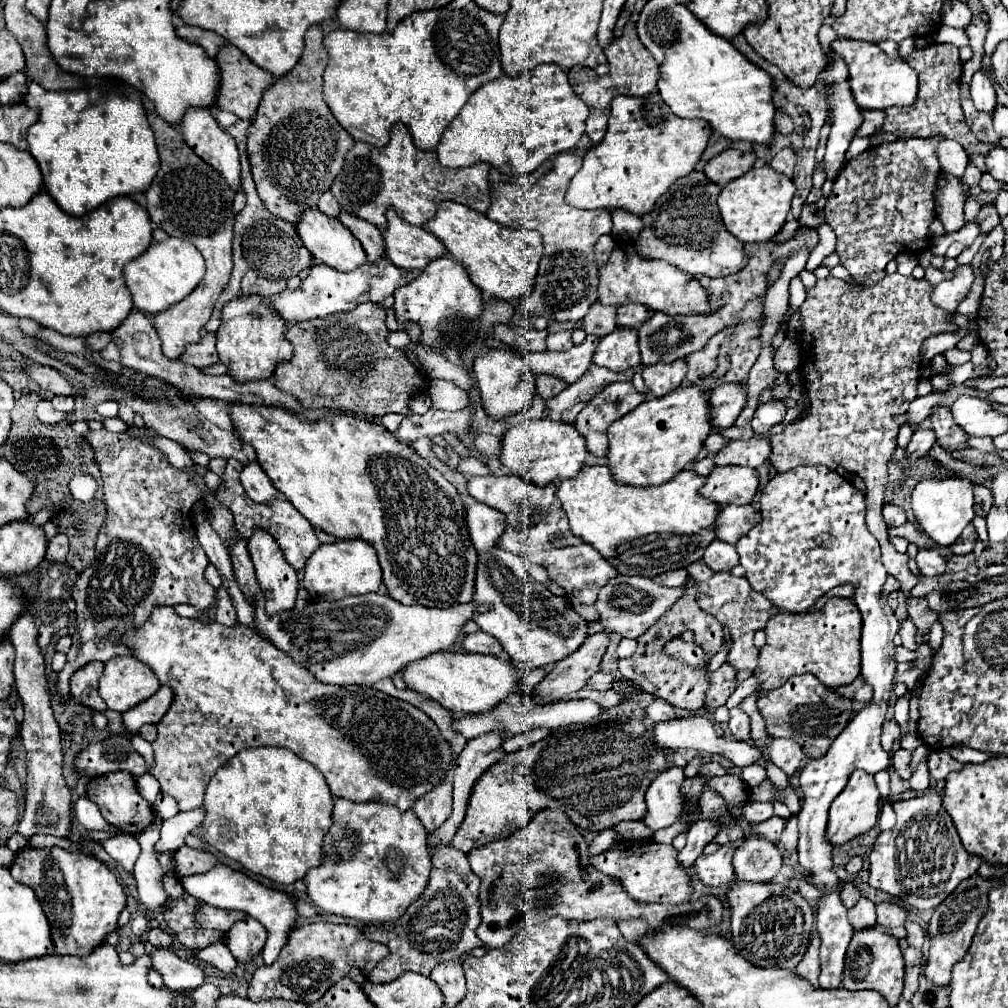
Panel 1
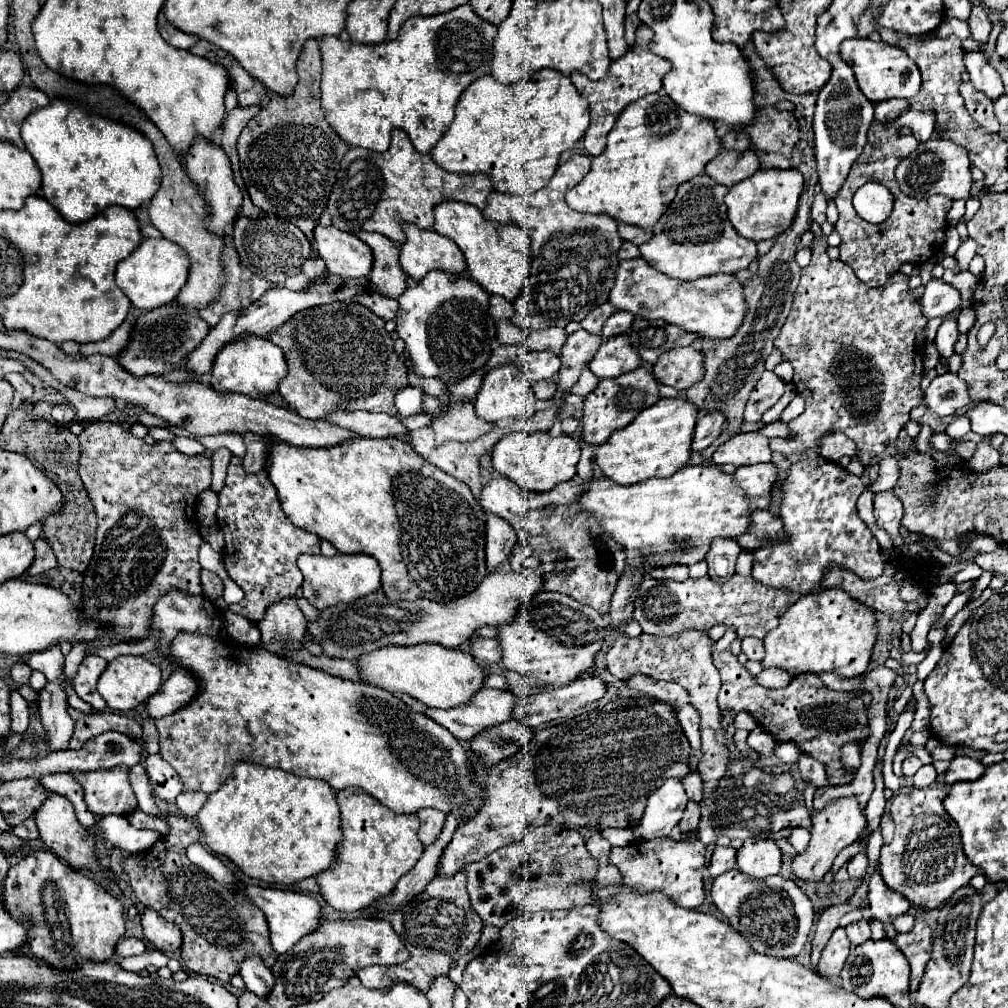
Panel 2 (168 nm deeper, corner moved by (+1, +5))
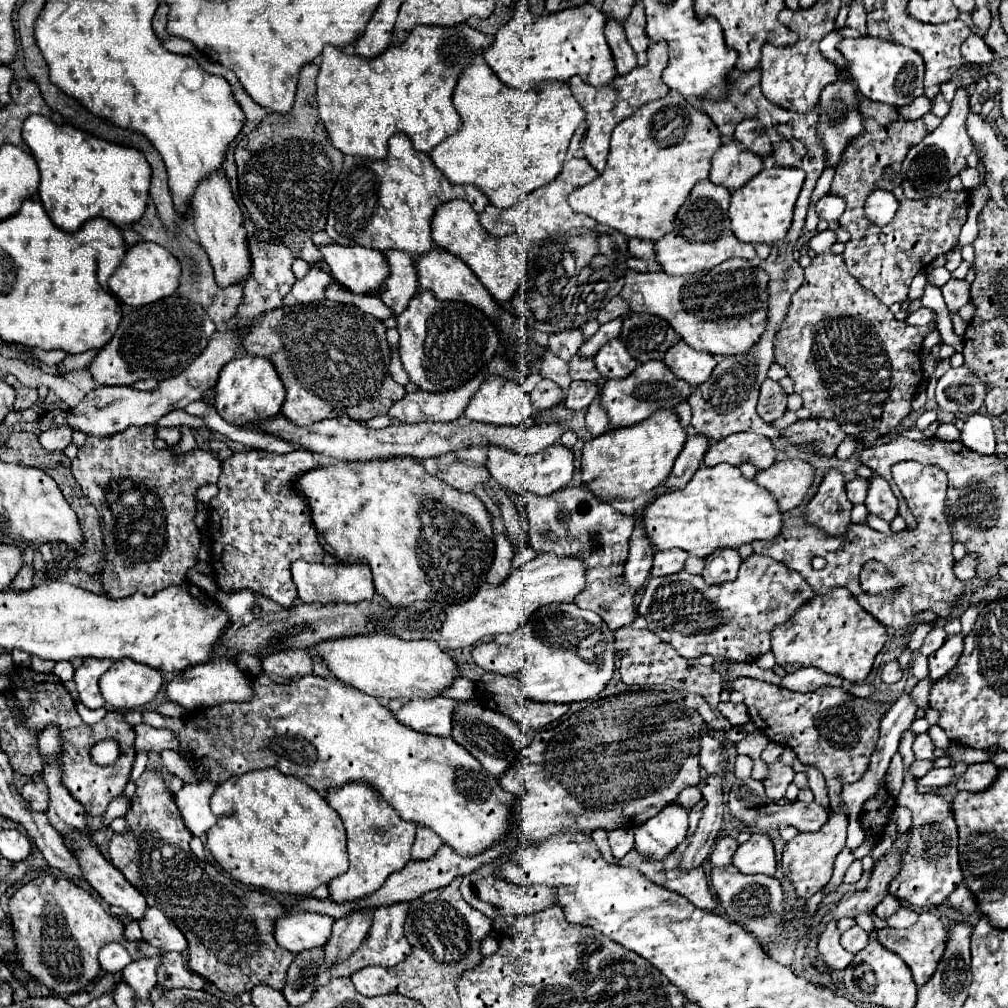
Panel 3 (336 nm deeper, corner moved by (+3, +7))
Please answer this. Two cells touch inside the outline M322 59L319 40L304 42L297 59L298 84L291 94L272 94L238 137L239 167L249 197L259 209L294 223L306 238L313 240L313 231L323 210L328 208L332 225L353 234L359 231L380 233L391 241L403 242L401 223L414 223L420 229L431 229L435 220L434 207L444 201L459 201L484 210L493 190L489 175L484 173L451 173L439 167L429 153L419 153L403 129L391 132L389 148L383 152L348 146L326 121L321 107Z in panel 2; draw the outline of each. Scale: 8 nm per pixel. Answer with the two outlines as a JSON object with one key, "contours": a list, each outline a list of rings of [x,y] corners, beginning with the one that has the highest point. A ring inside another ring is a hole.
{"contours":[[[[307,39],[297,59],[298,84],[294,91],[286,96],[272,94],[270,101],[261,107],[260,112],[257,112],[248,124],[245,124],[237,144],[241,176],[246,183],[252,203],[261,210],[294,223],[311,241],[314,228],[323,210],[327,208],[327,201],[331,189],[335,186],[342,158],[349,149],[348,144],[337,136],[322,112],[320,89],[322,65],[319,40]]],[[[394,129],[386,151],[349,146],[340,163],[327,208],[332,216],[332,225],[342,231],[353,234],[376,232],[400,244],[404,238],[402,222],[414,223],[420,229],[431,229],[435,220],[434,207],[438,203],[459,201],[484,210],[492,190],[489,175],[445,171],[429,153],[418,152],[403,129]]]]}

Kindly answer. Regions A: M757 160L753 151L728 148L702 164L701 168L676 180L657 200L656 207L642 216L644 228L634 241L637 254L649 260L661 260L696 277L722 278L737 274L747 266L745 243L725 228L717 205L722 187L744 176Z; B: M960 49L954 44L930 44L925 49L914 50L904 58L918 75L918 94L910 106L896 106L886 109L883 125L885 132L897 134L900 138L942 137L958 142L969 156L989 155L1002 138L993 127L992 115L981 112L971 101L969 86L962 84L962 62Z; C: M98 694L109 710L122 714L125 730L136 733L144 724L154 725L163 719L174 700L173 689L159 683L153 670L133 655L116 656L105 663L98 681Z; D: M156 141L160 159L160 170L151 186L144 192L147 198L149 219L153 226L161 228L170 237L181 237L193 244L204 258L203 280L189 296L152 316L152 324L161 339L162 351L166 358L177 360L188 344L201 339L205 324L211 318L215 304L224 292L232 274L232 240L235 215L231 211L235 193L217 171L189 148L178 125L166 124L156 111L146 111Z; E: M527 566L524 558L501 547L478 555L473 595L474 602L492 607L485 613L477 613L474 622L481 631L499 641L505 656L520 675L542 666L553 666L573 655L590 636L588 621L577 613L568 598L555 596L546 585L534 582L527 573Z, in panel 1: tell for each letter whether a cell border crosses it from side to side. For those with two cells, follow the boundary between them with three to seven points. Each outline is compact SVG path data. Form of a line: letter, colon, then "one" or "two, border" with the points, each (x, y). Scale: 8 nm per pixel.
A: two, border (700, 168), (713, 182), (721, 187)
B: two, border (961, 83), (959, 85), (959, 102), (965, 123), (970, 131), (982, 142), (996, 144)
C: two, border (162, 685), (149, 697), (131, 707), (122, 715)
D: one
E: one

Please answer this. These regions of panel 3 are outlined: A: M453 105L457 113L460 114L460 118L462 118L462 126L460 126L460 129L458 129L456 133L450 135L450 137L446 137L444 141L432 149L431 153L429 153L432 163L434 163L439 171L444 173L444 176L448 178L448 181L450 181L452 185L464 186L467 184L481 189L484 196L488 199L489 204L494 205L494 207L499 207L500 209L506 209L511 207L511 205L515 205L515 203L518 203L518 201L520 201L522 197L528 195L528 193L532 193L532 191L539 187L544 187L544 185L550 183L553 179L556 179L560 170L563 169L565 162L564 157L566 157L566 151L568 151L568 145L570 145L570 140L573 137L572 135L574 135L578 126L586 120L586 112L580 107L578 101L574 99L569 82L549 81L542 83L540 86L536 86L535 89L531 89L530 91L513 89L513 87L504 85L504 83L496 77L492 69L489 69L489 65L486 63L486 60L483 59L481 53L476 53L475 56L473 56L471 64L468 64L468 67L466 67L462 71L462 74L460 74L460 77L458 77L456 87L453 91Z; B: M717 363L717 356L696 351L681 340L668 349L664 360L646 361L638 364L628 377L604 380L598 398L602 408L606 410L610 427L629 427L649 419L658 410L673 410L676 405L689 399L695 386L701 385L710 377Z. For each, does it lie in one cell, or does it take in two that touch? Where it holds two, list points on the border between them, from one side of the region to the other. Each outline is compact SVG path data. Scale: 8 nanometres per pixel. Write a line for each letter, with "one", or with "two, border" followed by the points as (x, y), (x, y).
A: one
B: two, border (664, 360), (663, 362), (676, 376), (694, 386)

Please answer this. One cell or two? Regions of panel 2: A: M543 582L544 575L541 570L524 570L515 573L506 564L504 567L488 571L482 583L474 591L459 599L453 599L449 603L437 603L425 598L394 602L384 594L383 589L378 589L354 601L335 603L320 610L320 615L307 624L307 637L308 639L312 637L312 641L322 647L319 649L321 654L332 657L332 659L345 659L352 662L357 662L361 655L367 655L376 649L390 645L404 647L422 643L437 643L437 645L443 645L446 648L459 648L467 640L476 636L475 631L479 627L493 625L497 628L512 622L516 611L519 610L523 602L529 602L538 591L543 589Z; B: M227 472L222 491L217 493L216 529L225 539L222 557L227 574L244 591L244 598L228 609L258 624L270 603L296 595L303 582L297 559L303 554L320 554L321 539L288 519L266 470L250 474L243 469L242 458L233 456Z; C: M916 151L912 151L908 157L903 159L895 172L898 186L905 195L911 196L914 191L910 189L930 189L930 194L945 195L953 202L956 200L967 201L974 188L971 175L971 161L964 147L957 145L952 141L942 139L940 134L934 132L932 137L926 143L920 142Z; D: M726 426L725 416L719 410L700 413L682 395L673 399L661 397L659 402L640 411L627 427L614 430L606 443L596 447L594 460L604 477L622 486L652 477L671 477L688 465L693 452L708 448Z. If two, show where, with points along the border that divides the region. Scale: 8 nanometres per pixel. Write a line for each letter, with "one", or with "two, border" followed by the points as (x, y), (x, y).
A: one
B: one
C: one
D: two, border (700, 413), (695, 422), (692, 435), (690, 448), (692, 452)

